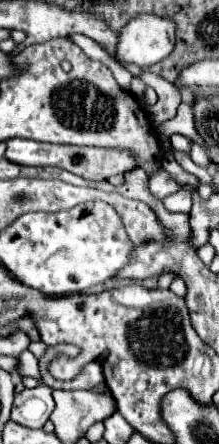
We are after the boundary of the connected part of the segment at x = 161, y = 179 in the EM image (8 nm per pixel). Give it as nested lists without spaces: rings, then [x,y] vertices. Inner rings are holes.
[[[161,170],[159,174],[155,174],[155,176],[149,178],[149,190],[151,190],[151,194],[155,198],[163,200],[167,194],[177,192],[179,190],[179,184],[175,180],[171,180],[171,176],[165,170]]]

